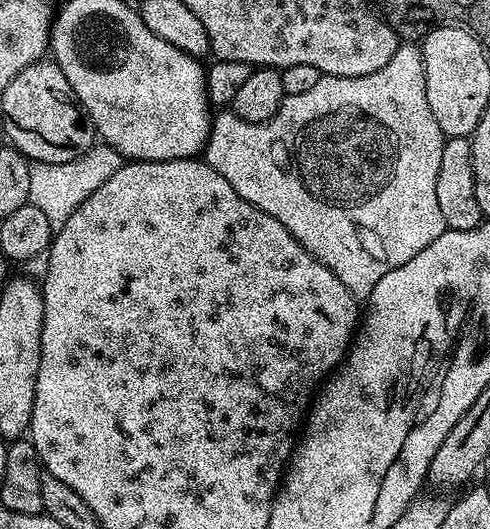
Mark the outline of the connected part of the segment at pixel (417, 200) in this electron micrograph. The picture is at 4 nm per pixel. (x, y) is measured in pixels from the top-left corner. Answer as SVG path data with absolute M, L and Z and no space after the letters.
M401 44L397 48L393 60L389 60L389 64L385 64L385 68L377 68L377 72L369 72L369 76L342 78L341 76L328 74L321 80L317 80L316 86L309 88L309 92L301 92L301 96L284 97L281 108L267 122L246 122L245 120L241 120L234 112L216 113L211 119L211 131L207 137L205 147L205 160L217 172L221 172L221 176L225 176L225 180L229 180L229 184L233 184L233 192L237 192L237 196L241 196L245 200L249 200L249 204L253 204L257 208L269 212L269 216L273 216L273 220L281 220L281 224L285 224L285 228L289 228L289 232L296 240L317 260L321 260L321 264L325 264L329 268L329 272L333 272L333 276L337 276L337 280L341 280L341 284L345 284L345 288L349 288L349 292L356 300L365 300L373 292L373 288L377 285L377 280L381 280L381 276L386 276L388 272L393 272L393 268L401 268L401 264L407 263L408 260L413 260L413 256L417 256L417 252L421 252L421 248L425 248L428 244L433 244L433 240L437 240L437 236L441 236L444 230L447 229L445 220L441 216L441 207L437 204L437 168L441 168L441 148L444 141L441 128L437 128L437 120L433 120L433 111L429 108L429 96L425 96L423 51L415 44Z

